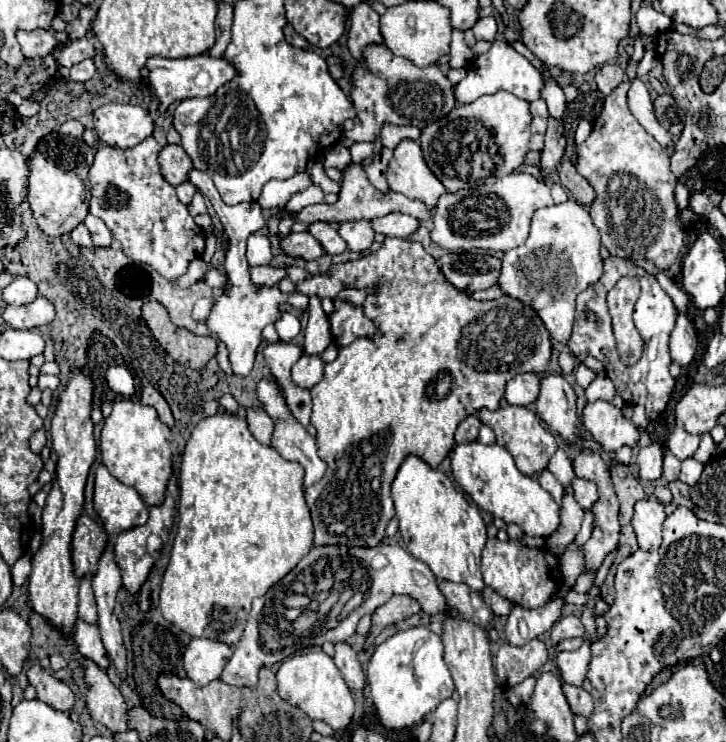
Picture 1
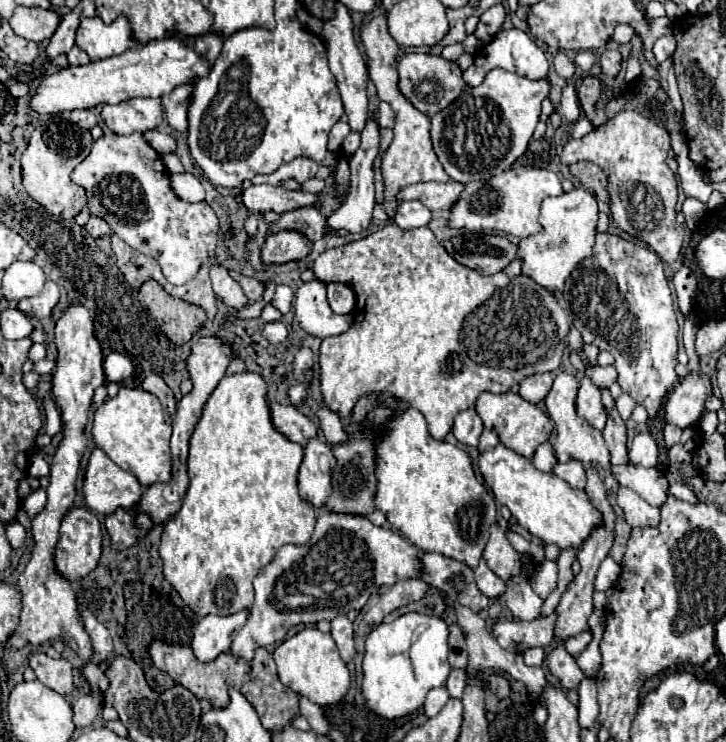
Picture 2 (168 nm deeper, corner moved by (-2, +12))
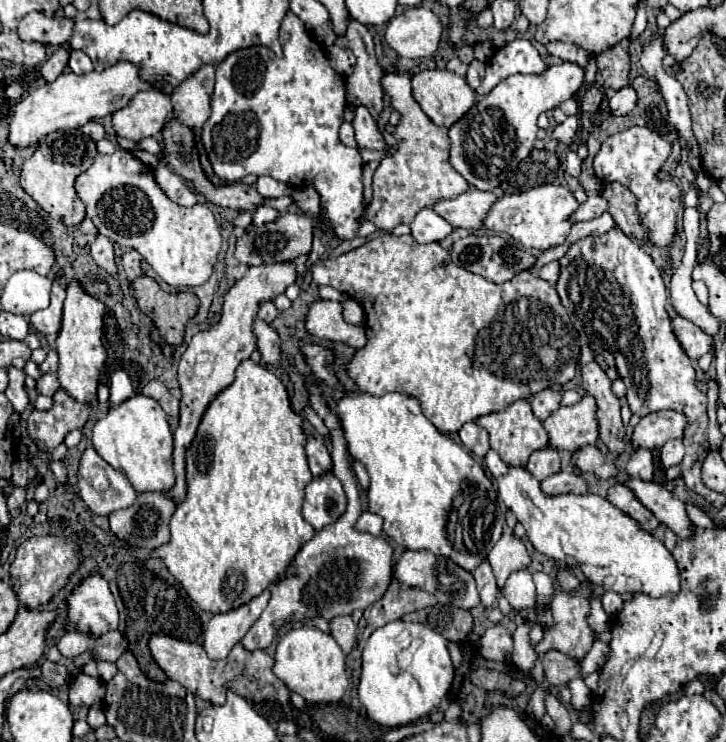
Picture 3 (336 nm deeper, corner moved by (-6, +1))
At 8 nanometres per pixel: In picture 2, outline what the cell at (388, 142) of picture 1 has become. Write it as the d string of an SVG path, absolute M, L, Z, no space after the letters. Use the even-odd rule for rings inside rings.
M380 102L380 110L378 110L378 122L382 128L392 128L394 126L394 110L386 104L386 102Z

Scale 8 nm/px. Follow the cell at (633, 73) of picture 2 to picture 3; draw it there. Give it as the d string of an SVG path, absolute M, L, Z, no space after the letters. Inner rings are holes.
M622 87L616 91L616 95L610 99L610 109L614 115L626 115L636 105L636 91L632 87Z

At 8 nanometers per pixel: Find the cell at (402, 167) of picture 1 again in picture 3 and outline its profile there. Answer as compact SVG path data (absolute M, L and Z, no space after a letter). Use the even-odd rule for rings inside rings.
M386 73L382 77L382 89L390 99L392 109L400 113L400 123L394 137L398 139L398 151L384 157L374 173L374 197L364 209L362 221L372 221L378 229L390 231L410 219L424 207L432 207L438 199L454 199L468 189L468 183L448 163L448 129L434 125L428 115L418 107L410 89L408 73Z

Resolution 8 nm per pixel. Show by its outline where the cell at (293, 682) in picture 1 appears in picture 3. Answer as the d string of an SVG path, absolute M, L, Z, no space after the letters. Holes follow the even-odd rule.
M300 627L288 631L276 647L274 675L286 683L286 687L302 695L308 703L336 703L348 689L344 655L338 643L316 627Z

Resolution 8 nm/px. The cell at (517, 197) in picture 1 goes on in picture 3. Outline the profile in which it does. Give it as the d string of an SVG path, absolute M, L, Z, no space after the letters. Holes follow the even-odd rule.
M540 185L532 187L528 191L516 191L510 195L504 195L496 199L484 217L484 229L494 233L506 233L524 247L534 247L540 251L546 251L554 245L564 243L572 223L568 223L570 213L574 213L578 207L576 199L566 187L560 185Z

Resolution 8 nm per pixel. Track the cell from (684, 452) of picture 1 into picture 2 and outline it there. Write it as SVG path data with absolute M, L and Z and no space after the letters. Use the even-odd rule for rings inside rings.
M672 424L664 426L664 444L666 444L666 448L672 448L674 444L678 444L680 436L682 436L682 430L678 426L672 426Z

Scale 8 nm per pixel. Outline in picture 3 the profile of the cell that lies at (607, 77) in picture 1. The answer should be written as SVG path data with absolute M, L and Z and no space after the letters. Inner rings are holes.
M628 39L620 41L618 45L606 49L596 57L598 69L606 81L606 85L614 91L628 85L628 71L630 71L630 57L628 57Z

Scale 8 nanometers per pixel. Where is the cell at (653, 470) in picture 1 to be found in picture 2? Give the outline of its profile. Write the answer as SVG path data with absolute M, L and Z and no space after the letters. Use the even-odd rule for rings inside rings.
M648 432L646 434L638 434L632 440L632 448L630 448L628 456L630 456L632 464L650 468L650 466L656 466L656 462L658 462L658 446L656 446L654 438Z

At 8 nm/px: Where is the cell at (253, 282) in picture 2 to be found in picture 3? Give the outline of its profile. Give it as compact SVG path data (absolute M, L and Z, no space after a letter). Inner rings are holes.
M267 301L260 305L257 316L266 323L270 324L278 317L278 310L276 309L273 302Z

